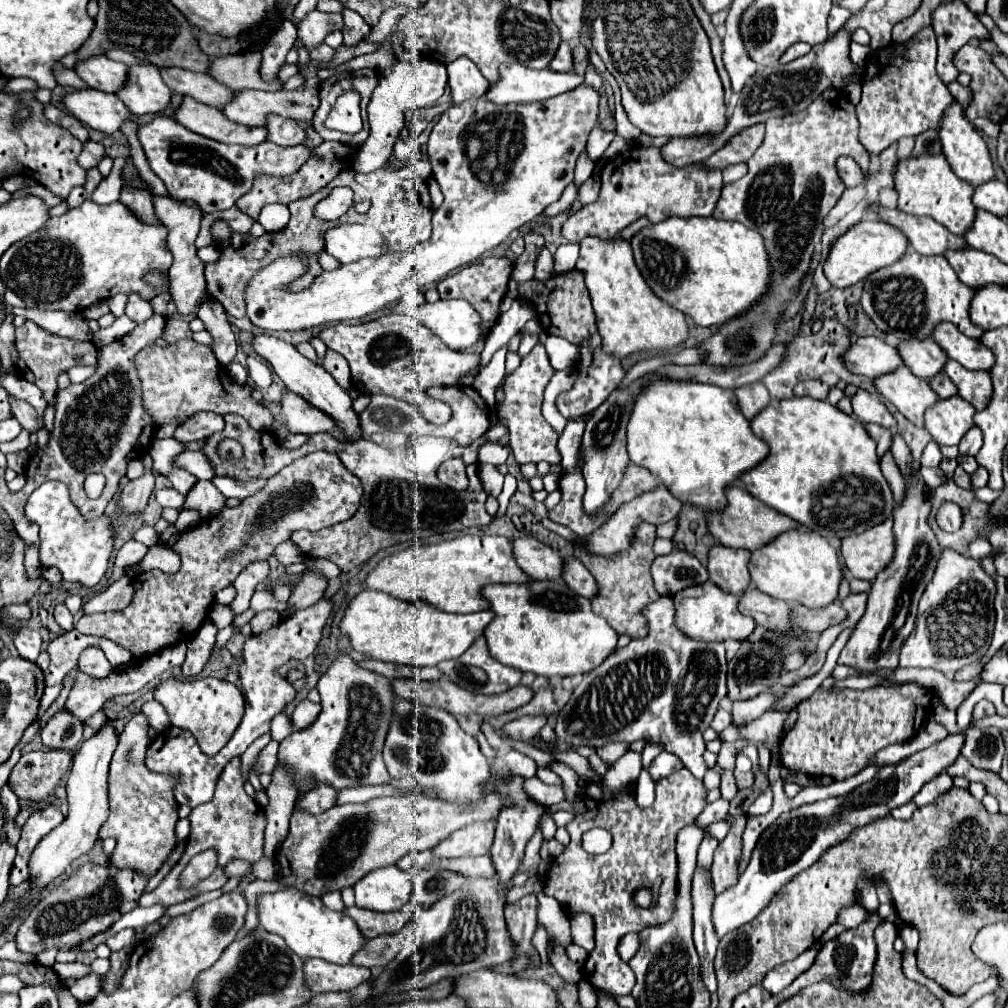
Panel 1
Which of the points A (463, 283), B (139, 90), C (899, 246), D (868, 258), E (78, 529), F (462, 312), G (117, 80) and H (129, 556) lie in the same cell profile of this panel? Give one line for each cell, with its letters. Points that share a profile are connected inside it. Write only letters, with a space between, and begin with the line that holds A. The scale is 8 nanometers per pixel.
A
B
C D
E
F
G
H

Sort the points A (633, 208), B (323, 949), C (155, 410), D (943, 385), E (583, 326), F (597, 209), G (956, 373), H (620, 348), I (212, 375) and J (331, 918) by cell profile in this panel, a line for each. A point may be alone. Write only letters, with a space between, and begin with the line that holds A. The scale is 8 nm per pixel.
A F
B J
C I
D
E
G
H

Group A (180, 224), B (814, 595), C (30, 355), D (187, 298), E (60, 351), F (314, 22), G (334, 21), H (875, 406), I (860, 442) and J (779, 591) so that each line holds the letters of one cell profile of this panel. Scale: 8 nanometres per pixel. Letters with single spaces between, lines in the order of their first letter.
A D
B J
C E
F G
H
I

